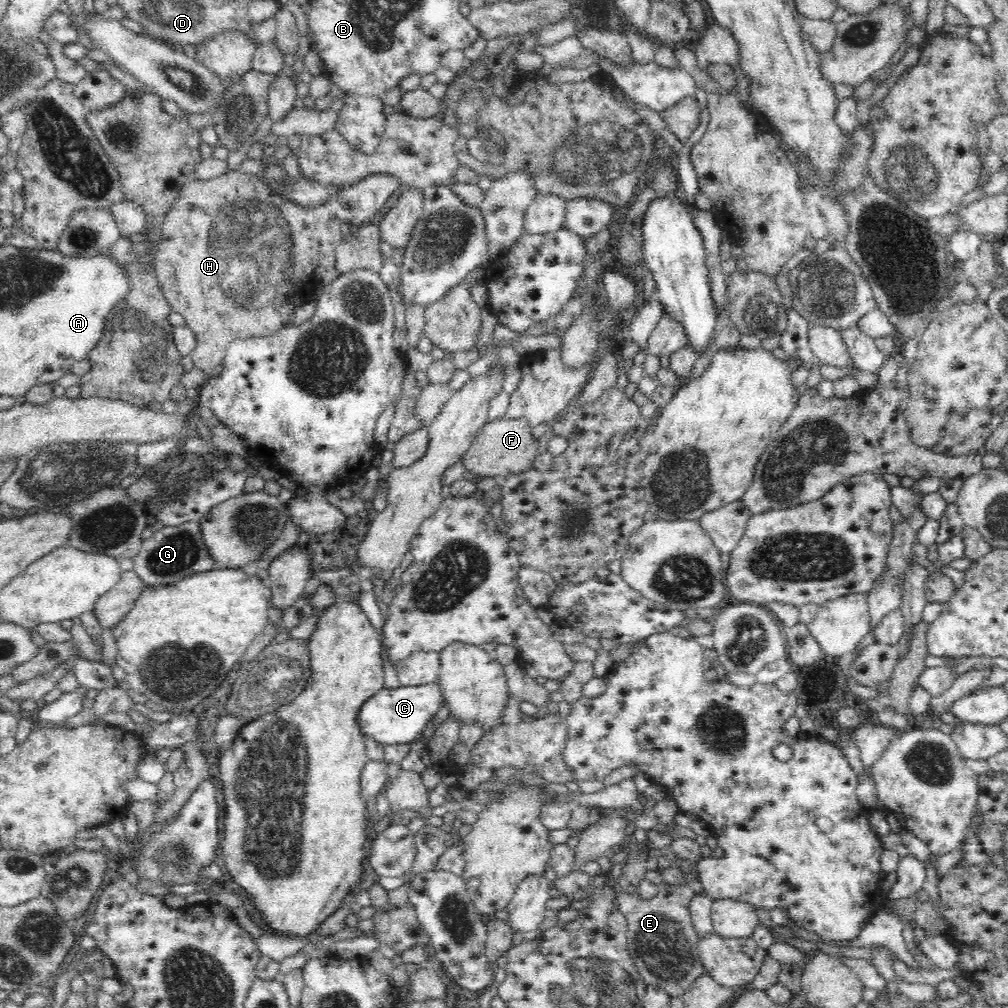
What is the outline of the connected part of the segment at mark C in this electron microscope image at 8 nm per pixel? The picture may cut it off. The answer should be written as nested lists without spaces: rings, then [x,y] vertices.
[[[439,682],[420,684],[418,686],[401,686],[398,688],[382,688],[372,695],[360,710],[360,725],[365,735],[378,739],[379,745],[394,743],[411,743],[423,735],[428,724],[444,706],[444,693]]]

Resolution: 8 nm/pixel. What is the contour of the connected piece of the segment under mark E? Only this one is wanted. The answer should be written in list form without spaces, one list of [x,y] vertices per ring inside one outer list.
[[[658,885],[658,896],[650,902],[640,900],[637,893],[620,892],[620,909],[627,918],[627,949],[633,963],[647,985],[662,989],[668,996],[682,996],[686,989],[705,973],[700,962],[690,906],[696,892],[689,885]]]

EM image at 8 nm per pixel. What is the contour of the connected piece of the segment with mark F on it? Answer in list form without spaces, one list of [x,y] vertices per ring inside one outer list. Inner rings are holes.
[[[501,417],[484,424],[480,434],[473,438],[468,450],[460,458],[465,470],[478,478],[492,476],[500,481],[528,470],[534,464],[539,450],[539,439],[532,434],[532,427],[526,417],[512,420]]]

